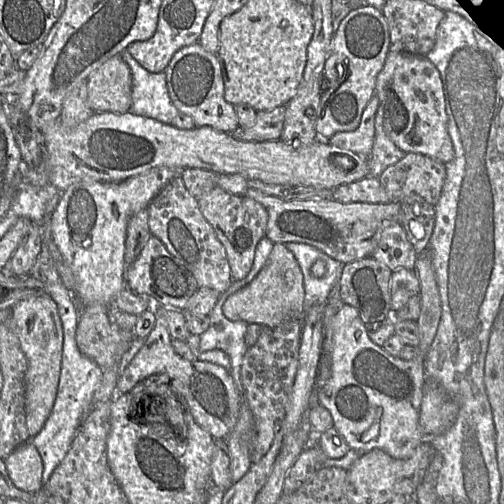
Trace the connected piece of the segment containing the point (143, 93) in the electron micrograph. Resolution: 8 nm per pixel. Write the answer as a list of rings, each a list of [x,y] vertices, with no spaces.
[[[127,49],[123,50],[120,56],[128,64],[132,75],[132,105],[130,111],[164,124],[171,124],[180,111],[174,106],[170,98],[165,72],[152,73],[147,71],[132,57]]]

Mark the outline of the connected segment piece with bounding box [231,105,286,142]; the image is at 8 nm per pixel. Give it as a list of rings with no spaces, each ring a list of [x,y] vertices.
[[[286,105],[272,110],[257,111],[255,123],[247,128],[238,127],[231,135],[241,141],[276,141],[284,127]]]

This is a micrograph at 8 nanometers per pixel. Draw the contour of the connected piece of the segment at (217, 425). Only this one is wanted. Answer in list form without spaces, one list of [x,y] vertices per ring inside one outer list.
[[[156,312],[153,330],[144,340],[117,381],[117,394],[128,393],[138,382],[153,374],[166,374],[170,378],[170,389],[179,397],[195,422],[207,431],[215,441],[225,441],[234,429],[241,406],[241,396],[228,370],[210,362],[189,361],[180,357],[171,345],[167,323]]]

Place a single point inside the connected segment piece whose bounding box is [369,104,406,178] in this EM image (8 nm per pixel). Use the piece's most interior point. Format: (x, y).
(385, 153)

